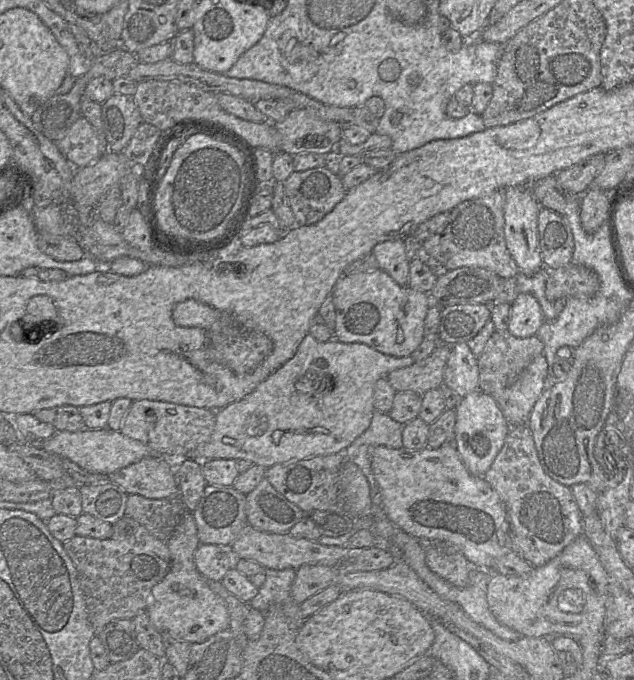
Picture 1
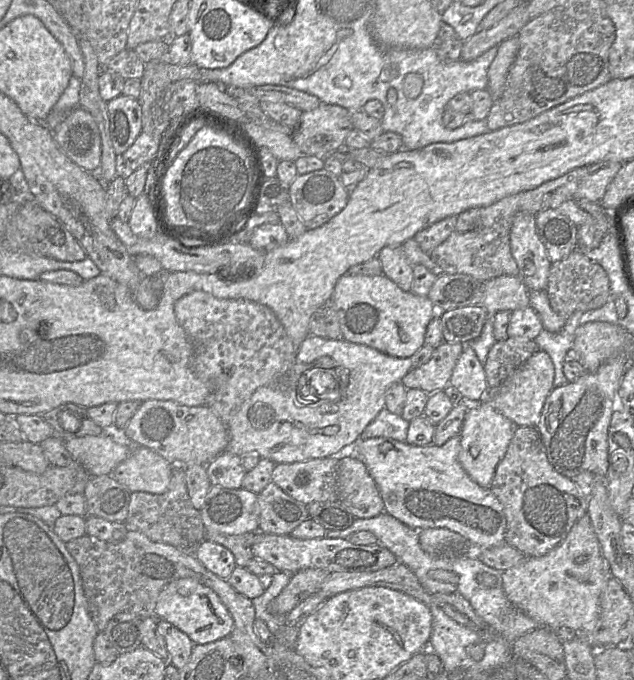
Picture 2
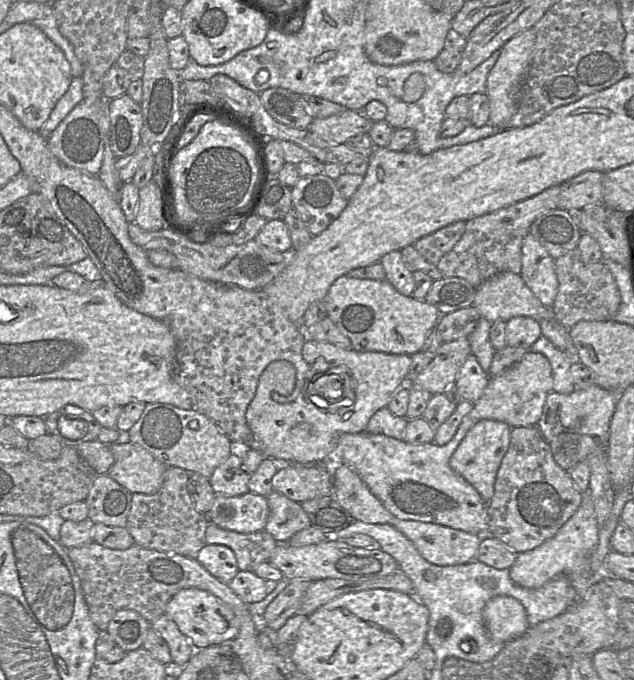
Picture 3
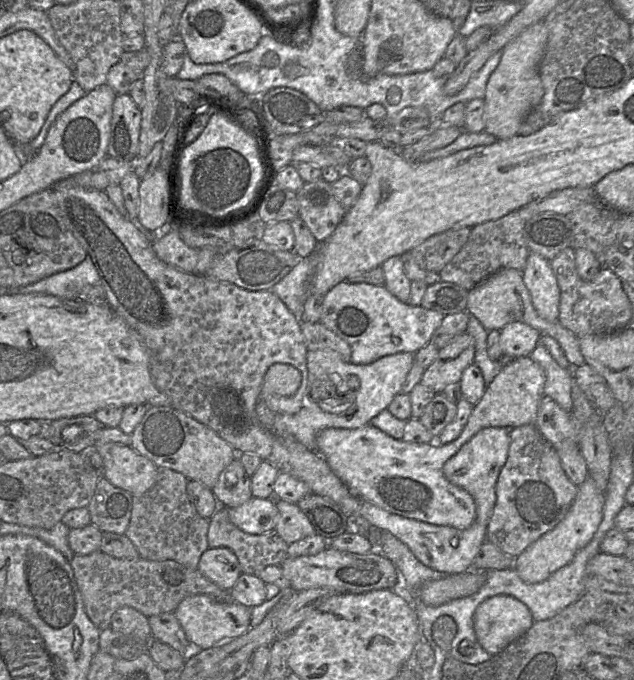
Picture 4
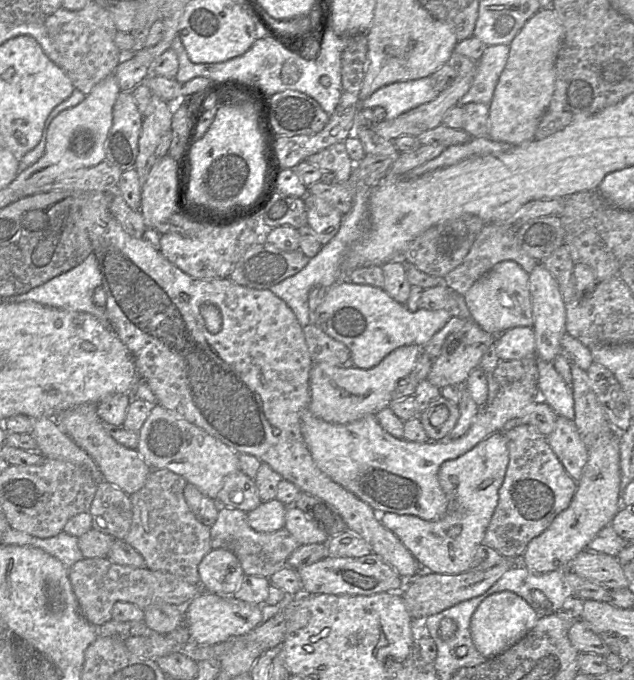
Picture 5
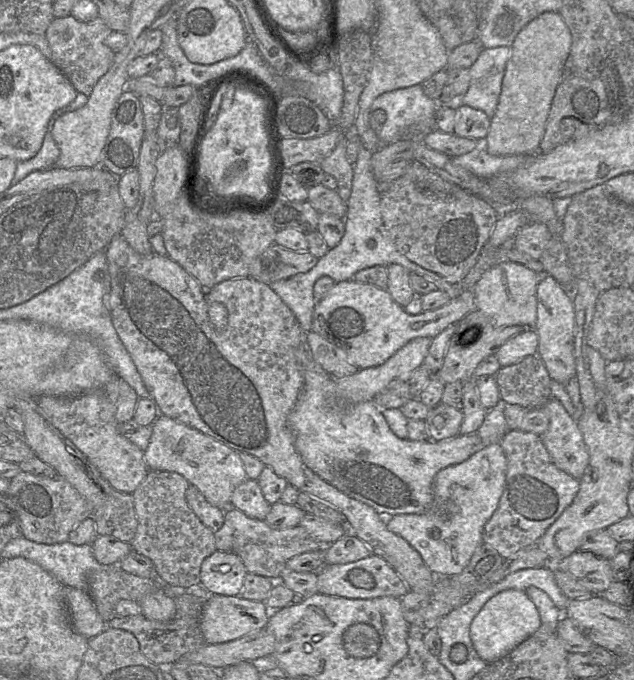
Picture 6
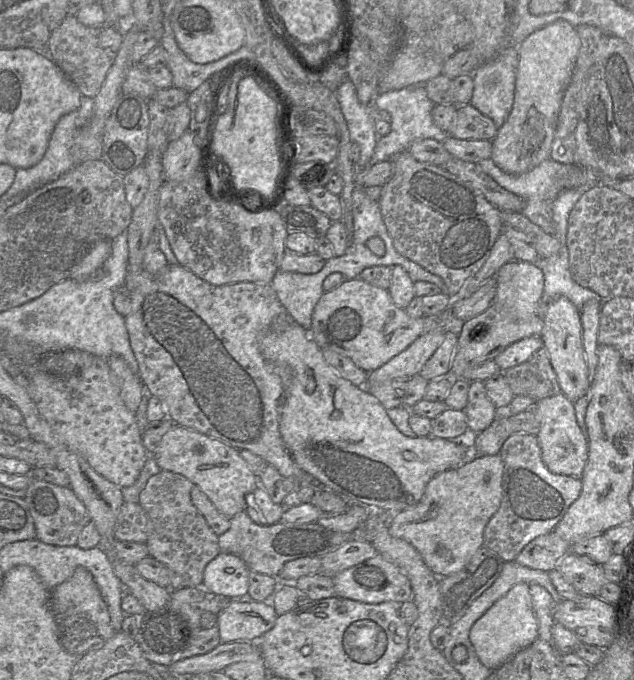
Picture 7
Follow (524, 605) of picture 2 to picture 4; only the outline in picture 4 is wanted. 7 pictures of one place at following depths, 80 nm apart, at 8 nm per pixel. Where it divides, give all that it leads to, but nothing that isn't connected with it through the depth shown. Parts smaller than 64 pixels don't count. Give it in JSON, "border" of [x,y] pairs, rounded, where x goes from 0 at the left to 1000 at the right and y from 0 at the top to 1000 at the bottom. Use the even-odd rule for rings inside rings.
{"border":[[[927,699],[912,715],[909,732],[891,760],[812,821],[809,834],[817,847],[830,857],[852,857],[901,826],[909,813],[938,787],[951,762],[953,741],[954,726],[942,719],[935,704]]]}

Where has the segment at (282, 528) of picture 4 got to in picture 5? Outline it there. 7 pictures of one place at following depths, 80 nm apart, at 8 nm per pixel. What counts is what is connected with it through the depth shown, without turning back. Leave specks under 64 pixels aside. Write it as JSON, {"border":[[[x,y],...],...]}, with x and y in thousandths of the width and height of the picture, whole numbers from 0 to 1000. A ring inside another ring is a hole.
{"border":[[[465,743],[453,744],[450,772],[465,793],[475,800],[516,799],[517,787],[503,778],[492,765]]]}

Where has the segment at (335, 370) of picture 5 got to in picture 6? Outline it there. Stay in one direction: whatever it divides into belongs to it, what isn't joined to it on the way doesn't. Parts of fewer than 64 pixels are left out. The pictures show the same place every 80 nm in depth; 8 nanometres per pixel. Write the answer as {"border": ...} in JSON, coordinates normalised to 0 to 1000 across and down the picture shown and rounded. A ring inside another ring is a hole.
{"border":[[[678,496],[655,497],[623,518],[606,534],[591,540],[566,543],[552,553],[528,556],[536,581],[554,593],[590,590],[598,578],[621,562],[644,560],[653,546],[669,534],[680,503],[681,497]]]}

